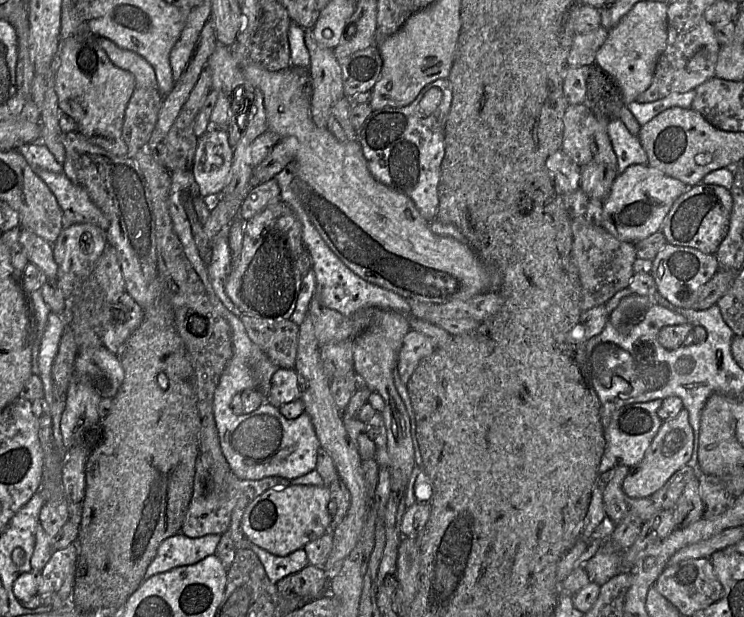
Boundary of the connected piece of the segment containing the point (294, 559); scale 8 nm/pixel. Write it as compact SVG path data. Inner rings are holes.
M252 542L249 543L249 549L257 554L269 579L274 584L287 576L298 573L309 565L307 553L303 548L284 557L276 556Z

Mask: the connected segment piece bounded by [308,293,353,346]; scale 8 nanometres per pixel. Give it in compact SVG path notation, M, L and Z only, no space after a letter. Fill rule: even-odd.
M316 293L311 298L308 315L320 346L353 338L351 318L326 307Z

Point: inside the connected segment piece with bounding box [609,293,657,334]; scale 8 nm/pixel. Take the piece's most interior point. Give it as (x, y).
(626, 315)

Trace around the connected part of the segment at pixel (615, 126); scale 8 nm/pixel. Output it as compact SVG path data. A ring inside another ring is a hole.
M621 119L610 121L606 129L617 157L618 174L622 174L630 165L648 164L647 153L639 138L629 131Z

